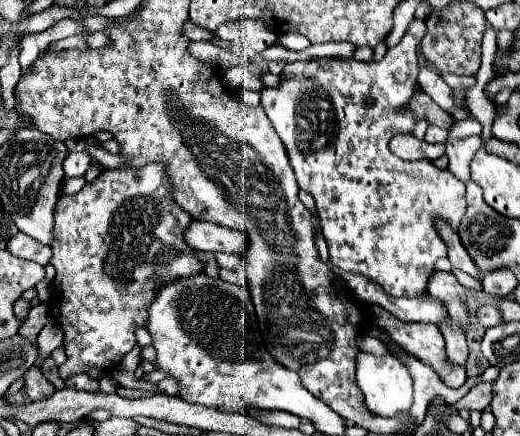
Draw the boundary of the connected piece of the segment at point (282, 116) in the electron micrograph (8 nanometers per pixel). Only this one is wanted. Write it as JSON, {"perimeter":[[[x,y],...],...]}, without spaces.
{"perimeter":[[[412,20],[400,44],[390,48],[380,62],[358,62],[354,58],[288,62],[278,76],[280,84],[262,90],[262,108],[286,146],[298,186],[316,200],[330,264],[344,272],[366,276],[390,296],[416,296],[426,290],[436,260],[448,252],[448,246],[436,230],[436,220],[444,218],[458,234],[462,214],[466,214],[466,186],[460,180],[448,170],[438,170],[430,160],[404,162],[388,148],[388,142],[398,134],[414,136],[416,116],[408,104],[416,94],[418,46],[424,34],[424,22]]]}

